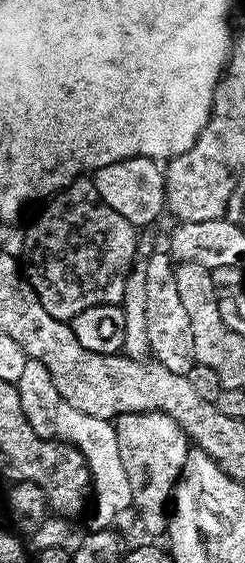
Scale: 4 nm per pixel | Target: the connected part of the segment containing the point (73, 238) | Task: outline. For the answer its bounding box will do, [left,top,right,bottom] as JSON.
[24,175,139,323]

